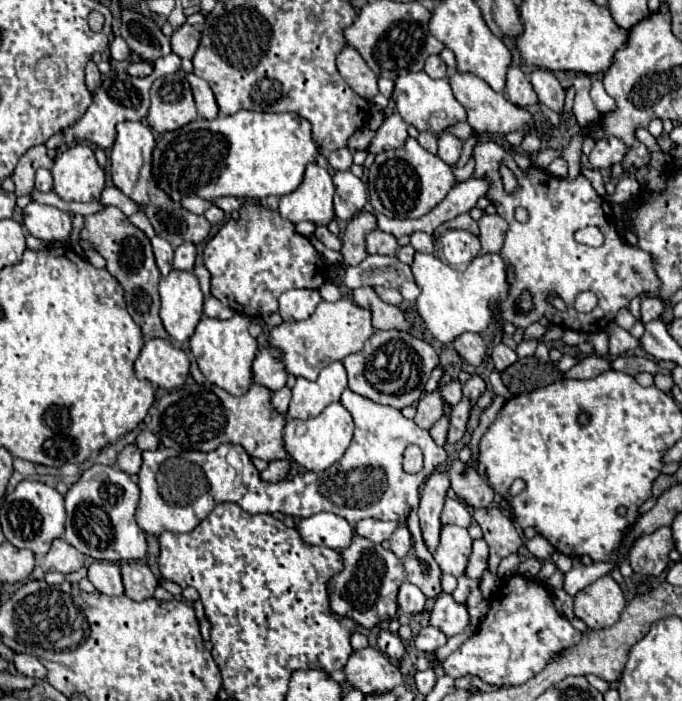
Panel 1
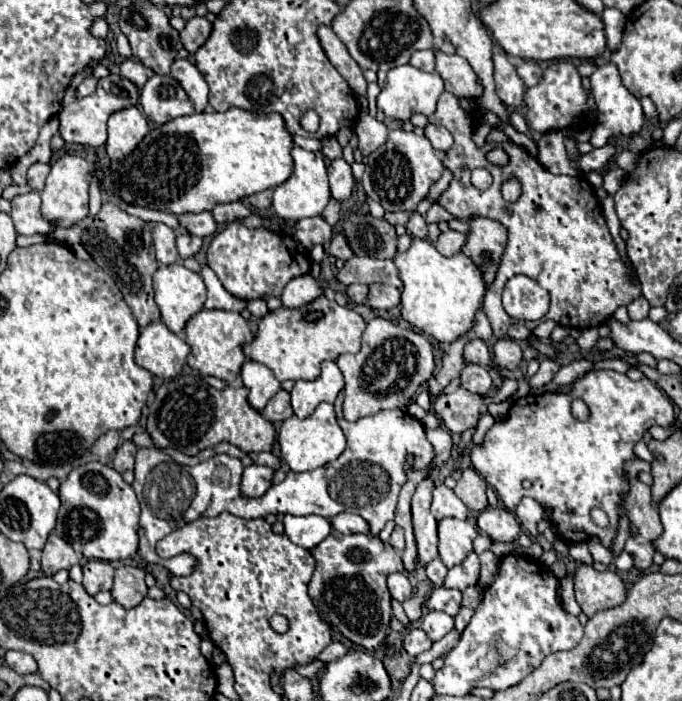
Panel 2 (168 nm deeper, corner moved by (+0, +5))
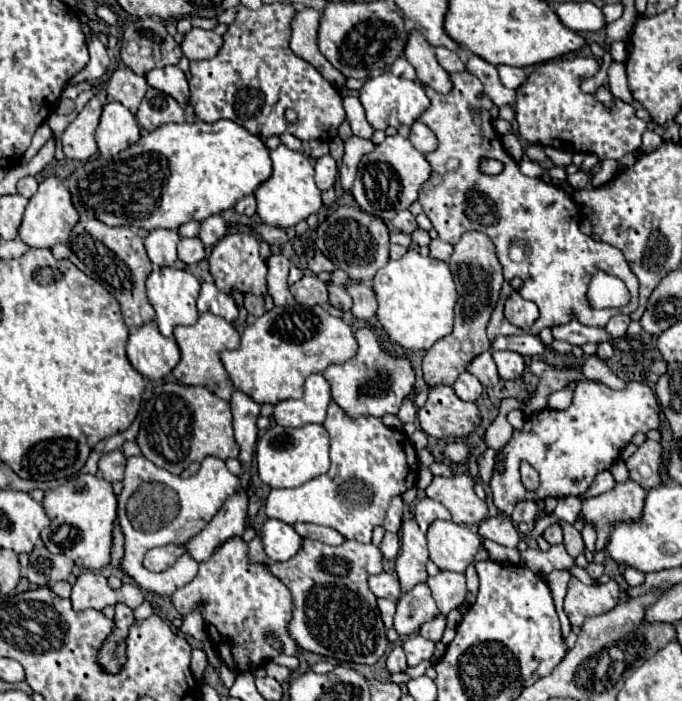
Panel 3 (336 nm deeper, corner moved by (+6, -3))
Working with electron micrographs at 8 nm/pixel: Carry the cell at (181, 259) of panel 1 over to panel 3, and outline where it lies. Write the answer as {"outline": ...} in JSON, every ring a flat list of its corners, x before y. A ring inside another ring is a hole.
{"outline":[[180,238,180,244,178,244,178,258,184,262,184,264,196,264,200,262,202,258,206,256,206,248,204,244,200,242,200,238]]}

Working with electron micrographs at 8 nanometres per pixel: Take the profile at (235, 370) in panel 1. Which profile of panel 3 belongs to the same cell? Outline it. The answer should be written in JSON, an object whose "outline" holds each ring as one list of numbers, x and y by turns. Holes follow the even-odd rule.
{"outline":[[210,312,200,314,200,318,194,326,176,326,174,338,176,338,176,344,182,354,178,366,172,370,172,374,178,382,182,382,186,386,206,386,212,390,216,384,226,380,226,370,222,366,222,360,218,358,218,352,234,350,240,344,240,334,234,330,234,326,230,322,226,322,224,318,210,314]]}

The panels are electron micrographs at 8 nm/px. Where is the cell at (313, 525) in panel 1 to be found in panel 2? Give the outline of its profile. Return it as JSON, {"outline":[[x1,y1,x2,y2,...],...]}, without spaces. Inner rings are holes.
{"outline":[[284,516,284,532,286,536,302,548,312,550,316,544,320,544,330,532,332,532,332,522,324,516]]}

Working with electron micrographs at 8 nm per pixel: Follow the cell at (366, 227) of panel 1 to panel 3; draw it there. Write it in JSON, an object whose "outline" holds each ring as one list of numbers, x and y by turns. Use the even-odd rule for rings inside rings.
{"outline":[[316,252,314,256,308,258,308,270,312,270,314,274,320,274,320,272,334,272,334,264,330,260,326,260,326,256,322,256,320,252]]}

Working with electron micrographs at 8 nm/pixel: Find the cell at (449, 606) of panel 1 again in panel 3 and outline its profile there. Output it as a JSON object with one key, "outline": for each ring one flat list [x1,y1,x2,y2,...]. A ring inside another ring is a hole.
{"outline":[[414,634,414,636,410,636,410,638,402,644,402,648,404,648,404,654,406,654,408,666,416,666,416,664,420,664,420,662,432,658,434,642,422,640,422,636]]}

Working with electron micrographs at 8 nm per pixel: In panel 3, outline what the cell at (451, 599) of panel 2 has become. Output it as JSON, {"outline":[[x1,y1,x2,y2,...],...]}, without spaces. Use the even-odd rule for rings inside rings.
{"outline":[[440,614,438,618,434,618,432,622,426,622,420,628,420,636,424,636,426,640,432,640,432,642,440,642,444,628,446,628,446,618,444,618,444,614]]}

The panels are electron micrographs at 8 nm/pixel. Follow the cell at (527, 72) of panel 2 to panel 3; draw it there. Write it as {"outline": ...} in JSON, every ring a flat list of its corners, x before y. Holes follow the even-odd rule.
{"outline":[[498,66,498,76,502,80,502,84,506,88,518,88,524,80,526,80,526,74,522,68,516,68,516,66]]}

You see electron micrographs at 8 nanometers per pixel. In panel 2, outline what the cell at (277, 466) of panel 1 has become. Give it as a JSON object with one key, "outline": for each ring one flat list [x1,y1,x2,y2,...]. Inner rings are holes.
{"outline":[[252,464,252,466,244,468,242,492,246,496,262,496,272,486,272,476,274,476,274,470,268,466]]}

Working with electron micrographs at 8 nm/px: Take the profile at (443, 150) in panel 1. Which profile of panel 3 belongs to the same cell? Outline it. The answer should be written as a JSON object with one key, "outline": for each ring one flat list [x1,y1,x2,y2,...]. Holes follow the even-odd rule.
{"outline":[[416,120,416,122,410,126,410,136,408,136,408,140,414,144,416,150,420,150,420,152,424,152,424,154,426,154,426,152,432,152,432,150,438,146,434,132,430,132,430,128,426,128,420,120]]}

